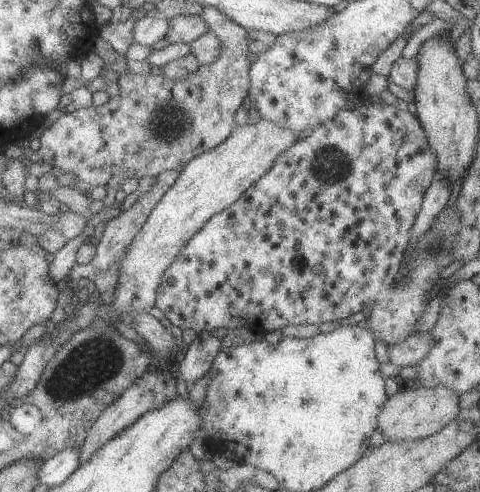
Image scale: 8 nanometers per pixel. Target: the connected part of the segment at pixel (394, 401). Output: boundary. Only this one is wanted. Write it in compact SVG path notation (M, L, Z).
M410 385L392 395L383 406L379 416L379 428L388 441L423 439L440 432L447 424L455 421L461 411L459 394L443 387L420 387Z

